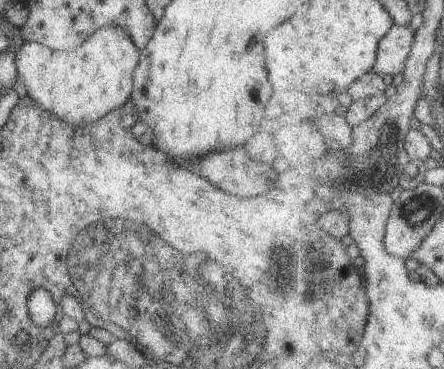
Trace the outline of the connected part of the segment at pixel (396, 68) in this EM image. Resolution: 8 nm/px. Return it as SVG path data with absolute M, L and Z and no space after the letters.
M396 24L382 40L375 71L391 74L393 77L408 70L407 63L414 52L417 34L410 25Z

